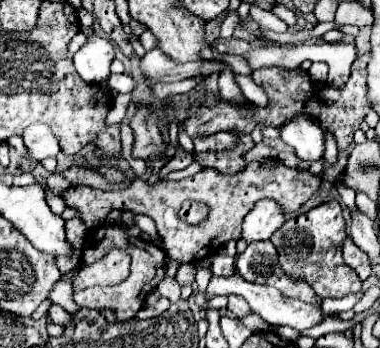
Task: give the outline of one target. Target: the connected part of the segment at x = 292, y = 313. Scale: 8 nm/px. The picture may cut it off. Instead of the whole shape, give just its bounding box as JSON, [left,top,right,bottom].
[205,275,327,331]

